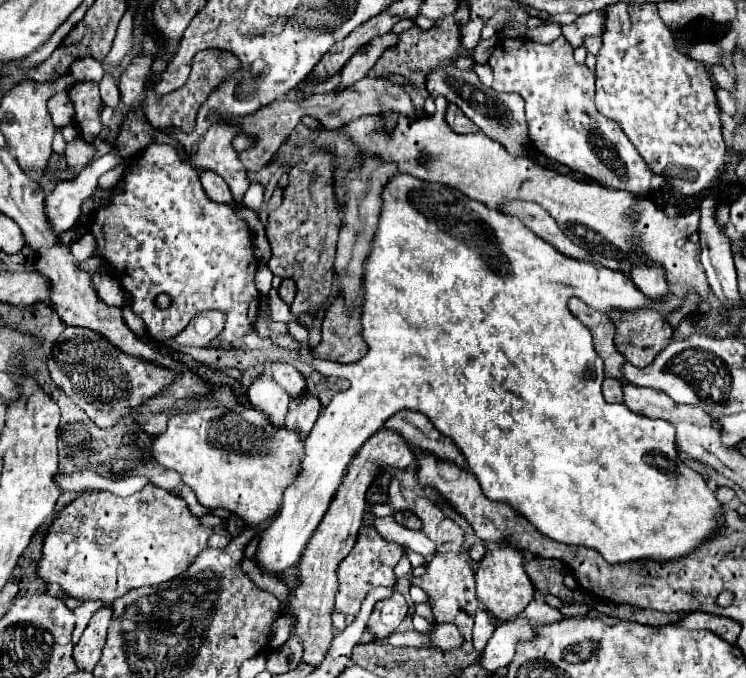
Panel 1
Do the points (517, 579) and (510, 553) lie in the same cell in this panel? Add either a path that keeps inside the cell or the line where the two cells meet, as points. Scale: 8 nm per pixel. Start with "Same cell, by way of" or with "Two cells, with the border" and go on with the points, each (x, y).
Same cell, by way of (513, 566)

